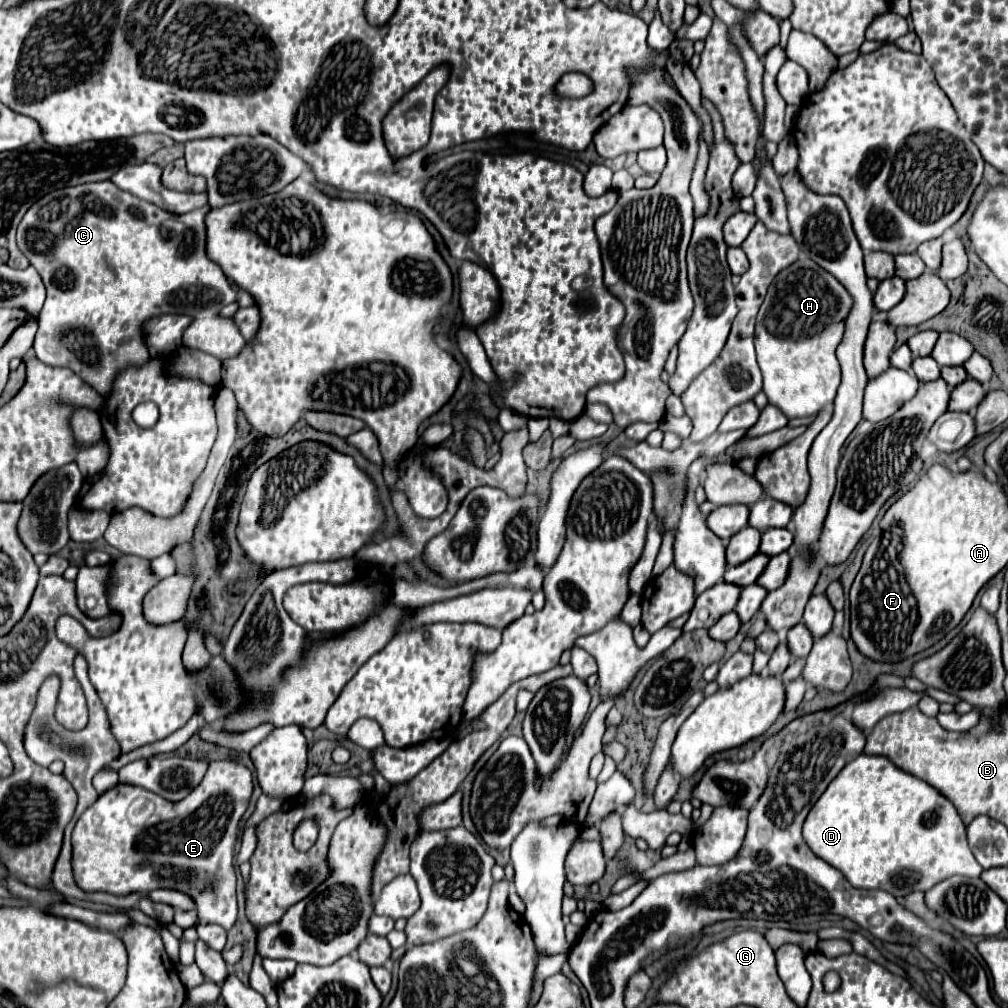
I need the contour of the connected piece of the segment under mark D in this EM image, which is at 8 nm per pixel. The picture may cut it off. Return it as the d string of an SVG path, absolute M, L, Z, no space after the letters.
M861 754L833 778L803 824L803 840L811 852L837 868L851 886L865 890L879 888L895 898L911 894L913 890L927 892L935 884L957 874L975 878L983 872L967 846L965 824L955 806L927 782L899 770L883 756Z

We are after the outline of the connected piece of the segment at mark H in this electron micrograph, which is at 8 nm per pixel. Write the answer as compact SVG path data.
M797 260L789 268L777 274L765 302L759 308L755 324L755 350L757 362L763 372L763 392L769 404L777 406L787 418L801 418L817 414L825 404L831 404L841 384L841 366L835 356L839 342L843 340L845 318L851 310L851 294L829 272L811 260Z

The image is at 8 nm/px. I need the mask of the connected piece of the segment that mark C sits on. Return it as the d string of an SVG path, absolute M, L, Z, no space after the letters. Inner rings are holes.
M105 180L105 182L91 182L91 184L79 184L79 186L71 186L71 188L61 188L55 192L45 194L43 198L39 198L23 216L19 228L17 228L17 246L21 248L21 252L29 258L29 262L37 268L37 272L41 274L45 288L47 288L47 300L45 306L39 314L41 322L39 322L39 330L35 336L35 344L33 350L37 354L37 358L45 364L51 366L65 366L65 368L73 368L91 388L95 388L103 398L107 398L107 390L111 390L111 382L115 382L115 374L121 374L127 366L143 366L143 362L149 360L149 352L145 346L145 340L141 336L141 326L145 320L149 320L151 316L157 314L187 314L193 316L193 324L185 330L183 334L183 344L195 350L203 350L209 352L213 356L217 356L219 360L227 360L233 358L235 354L239 354L239 350L245 346L245 338L239 334L237 326L233 324L231 318L219 318L219 310L231 302L239 302L239 292L231 288L229 280L225 278L223 270L211 262L205 254L205 214L207 210L195 210L195 212L187 212L183 216L175 216L169 214L165 210L161 210L159 206L141 200L129 192L119 190L113 182ZM43 242L53 242L49 246L47 252L43 252Z

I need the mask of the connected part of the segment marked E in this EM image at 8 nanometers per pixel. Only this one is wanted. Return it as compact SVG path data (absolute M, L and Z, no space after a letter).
M247 766L211 768L203 782L183 800L169 802L151 790L131 784L117 784L97 798L77 820L73 828L73 878L83 892L109 892L127 896L133 892L151 892L157 888L179 890L193 898L203 922L231 928L237 920L237 892L233 854L239 838L239 822L253 794L253 772Z

